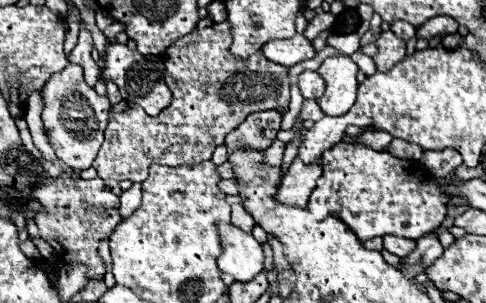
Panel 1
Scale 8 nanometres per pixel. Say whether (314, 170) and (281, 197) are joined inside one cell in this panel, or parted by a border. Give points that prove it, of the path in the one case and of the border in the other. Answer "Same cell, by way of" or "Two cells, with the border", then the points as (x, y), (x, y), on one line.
Same cell, by way of (299, 185)

